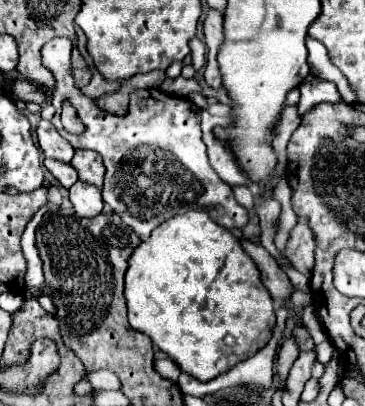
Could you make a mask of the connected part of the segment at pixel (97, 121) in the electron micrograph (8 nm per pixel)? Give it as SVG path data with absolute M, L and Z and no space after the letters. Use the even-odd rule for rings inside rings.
M54 38L41 50L42 63L54 76L52 104L60 114L62 100L68 98L76 108L86 132L76 136L68 134L58 116L52 118L56 130L72 144L72 148L94 150L104 158L106 178L102 198L112 210L140 236L148 238L150 232L168 218L188 210L210 210L210 218L224 228L240 228L248 222L248 212L236 202L232 188L220 180L212 170L206 156L206 144L200 130L200 108L186 98L164 94L162 90L134 90L126 116L102 112L92 98L86 98L74 88L71 72L72 42L68 38ZM122 170L122 178L116 174Z

